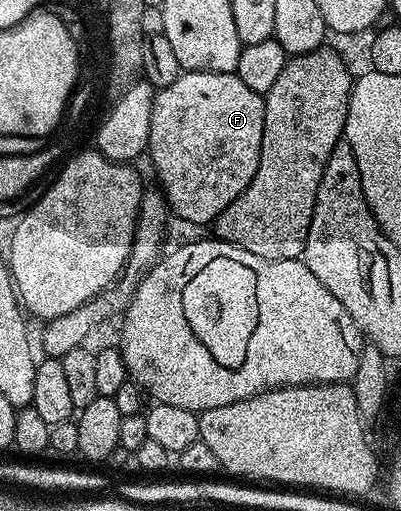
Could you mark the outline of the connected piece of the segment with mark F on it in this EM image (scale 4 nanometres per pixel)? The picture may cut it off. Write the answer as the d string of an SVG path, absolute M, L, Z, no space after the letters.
M190 70L182 72L169 86L162 86L156 91L153 100L153 111L151 112L151 136L149 137L149 149L147 158L153 161L153 170L157 173L159 189L165 196L165 201L169 204L169 209L174 215L177 214L185 222L194 222L195 225L201 226L204 222L209 224L216 223L217 217L251 184L255 172L259 168L259 156L261 155L261 145L263 144L263 124L265 123L265 100L262 94L247 88L243 80L234 72L224 74L223 72L207 72L206 70Z

